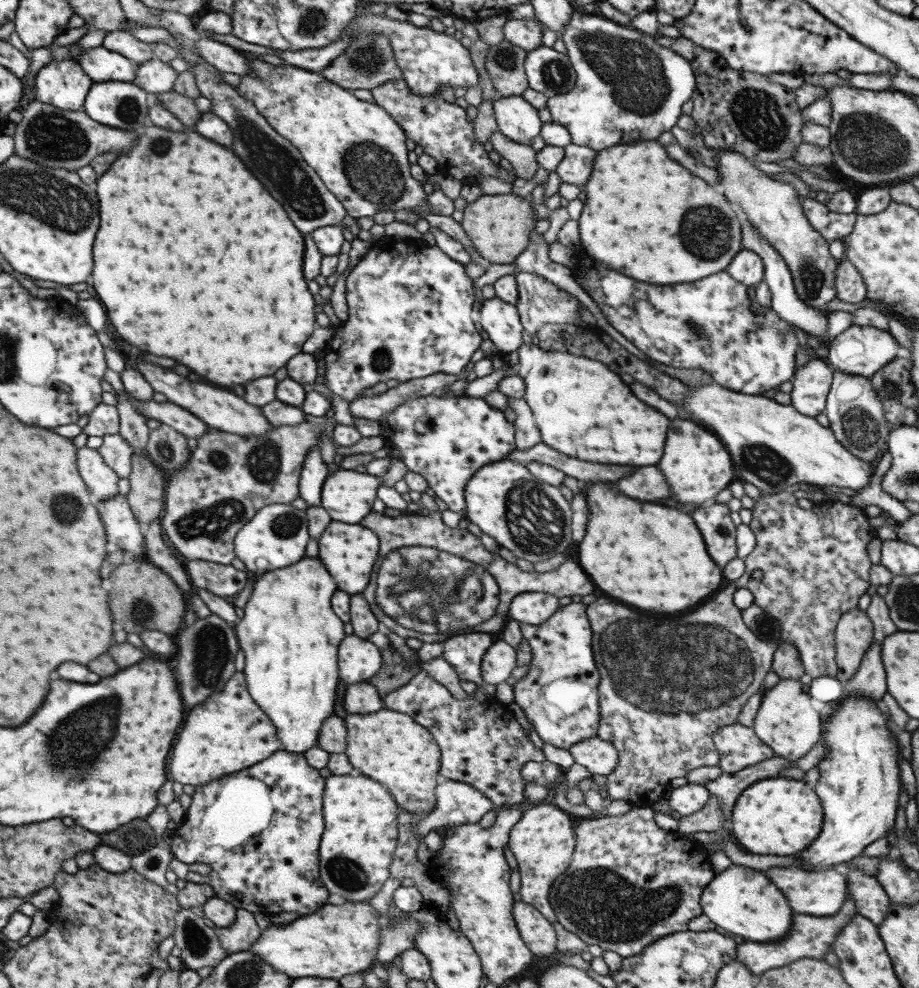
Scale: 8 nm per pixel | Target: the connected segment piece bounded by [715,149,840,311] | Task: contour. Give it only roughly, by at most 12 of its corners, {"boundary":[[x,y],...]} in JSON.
{"boundary":[[722,149],[719,189],[825,310],[840,261],[796,189]]}

